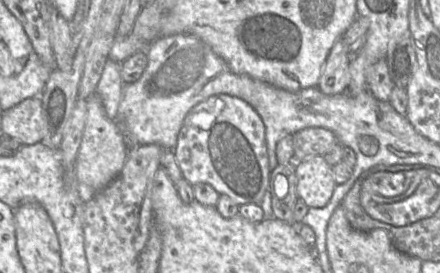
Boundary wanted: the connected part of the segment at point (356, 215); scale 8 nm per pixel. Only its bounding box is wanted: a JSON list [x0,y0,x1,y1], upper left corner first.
[341,171,388,232]

